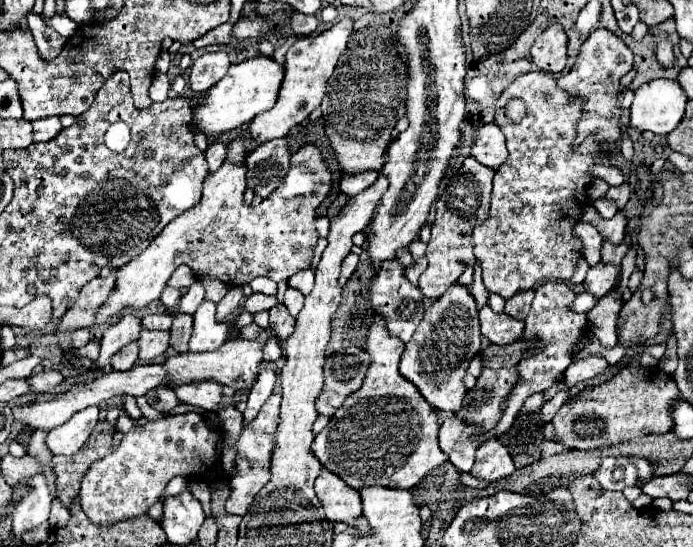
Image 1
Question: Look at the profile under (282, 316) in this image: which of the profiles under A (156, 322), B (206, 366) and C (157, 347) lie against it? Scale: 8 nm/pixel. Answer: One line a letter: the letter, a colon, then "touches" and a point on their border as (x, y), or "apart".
A: apart
B: touches (274, 329)
C: apart

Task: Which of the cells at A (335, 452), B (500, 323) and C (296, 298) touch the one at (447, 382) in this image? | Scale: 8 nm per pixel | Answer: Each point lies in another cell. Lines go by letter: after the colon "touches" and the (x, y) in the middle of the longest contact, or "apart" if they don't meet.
A: touches (412, 381)
B: touches (479, 321)
C: apart

